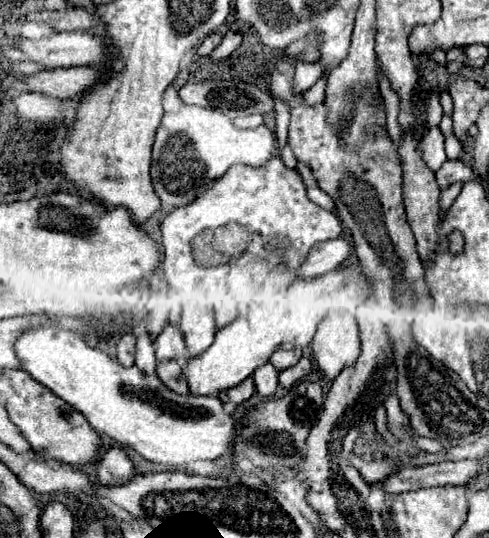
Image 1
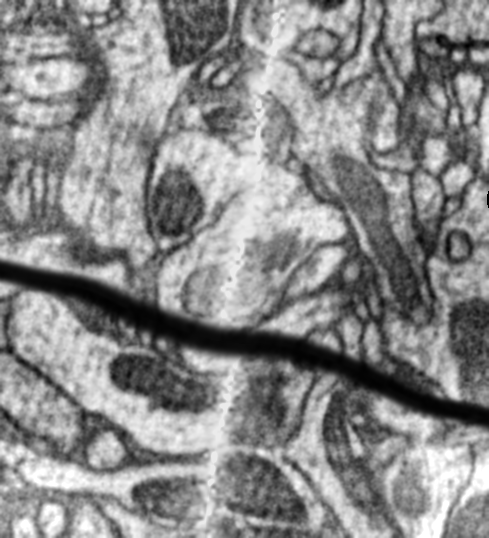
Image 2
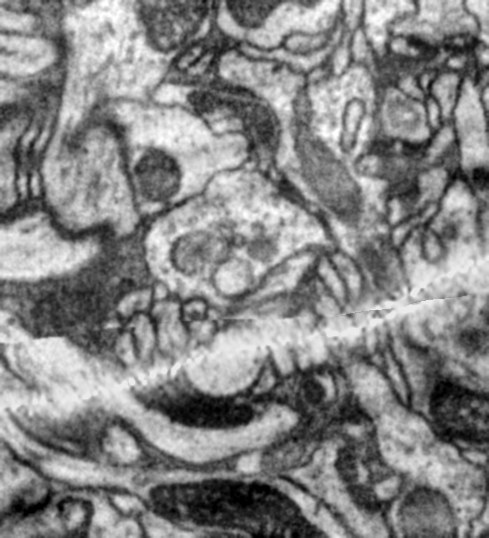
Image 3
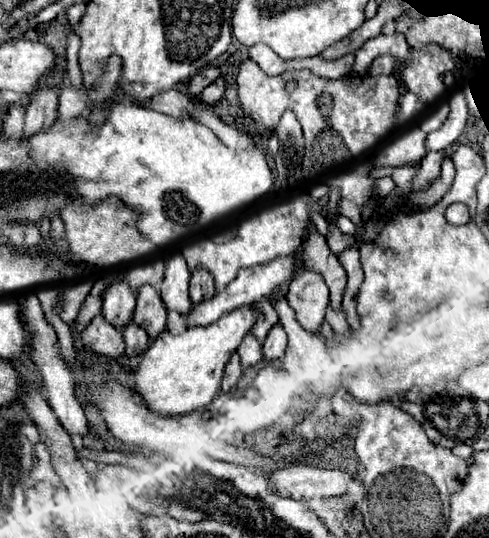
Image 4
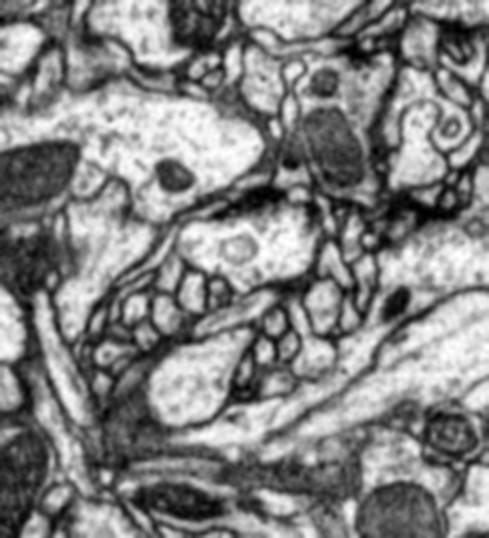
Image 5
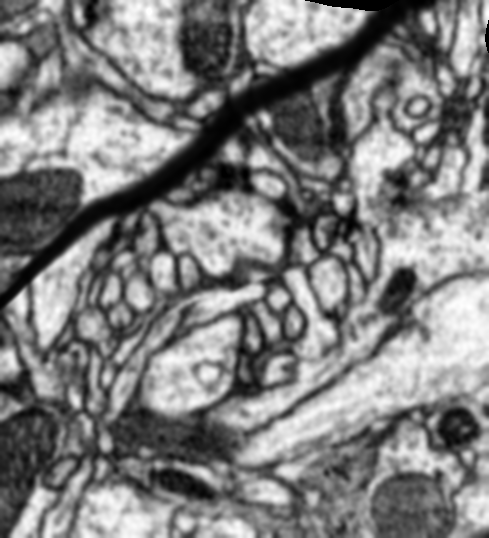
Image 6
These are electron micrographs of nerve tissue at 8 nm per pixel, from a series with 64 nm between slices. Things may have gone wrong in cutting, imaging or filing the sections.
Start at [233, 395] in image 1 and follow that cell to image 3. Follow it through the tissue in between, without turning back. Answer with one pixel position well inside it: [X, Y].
[268, 380]

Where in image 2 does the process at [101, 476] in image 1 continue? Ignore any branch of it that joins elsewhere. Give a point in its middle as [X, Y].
[104, 449]

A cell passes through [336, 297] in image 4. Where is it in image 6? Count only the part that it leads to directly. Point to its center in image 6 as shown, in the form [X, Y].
[302, 251]

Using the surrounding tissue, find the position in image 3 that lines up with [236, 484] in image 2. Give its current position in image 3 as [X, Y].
[255, 510]

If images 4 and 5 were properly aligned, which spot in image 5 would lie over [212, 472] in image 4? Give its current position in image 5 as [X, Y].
[209, 488]

